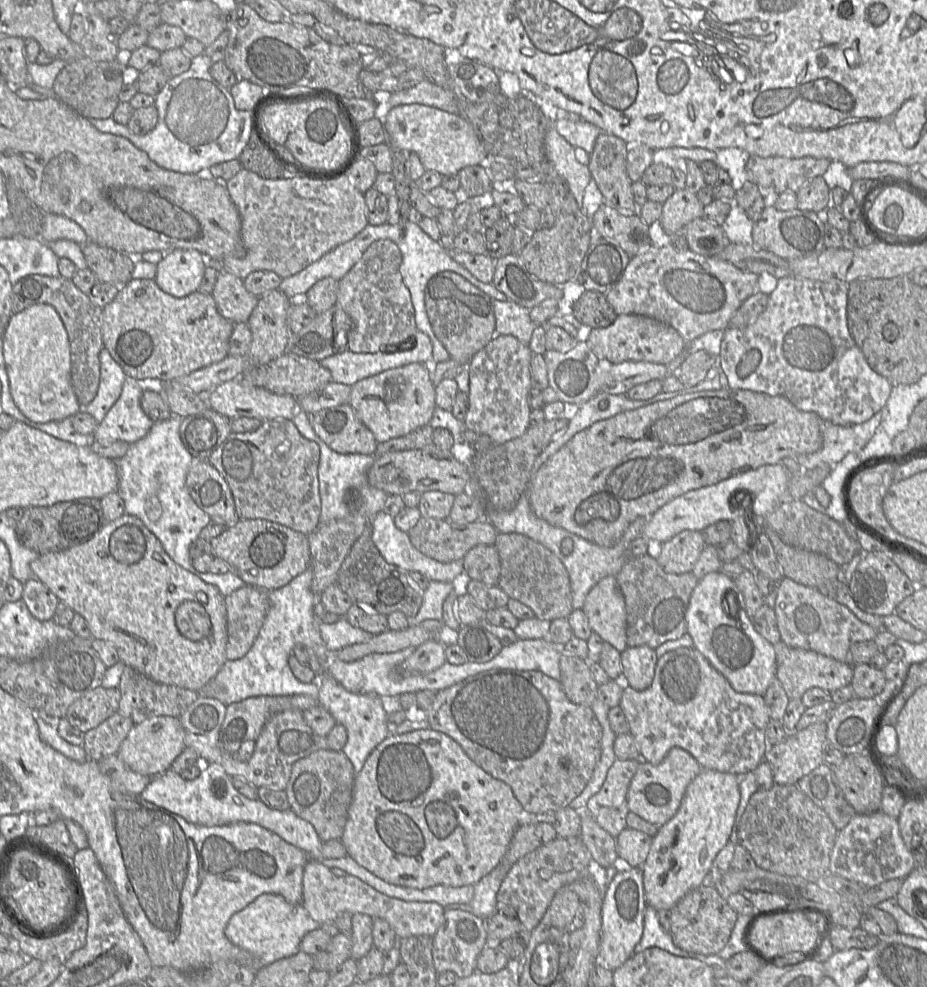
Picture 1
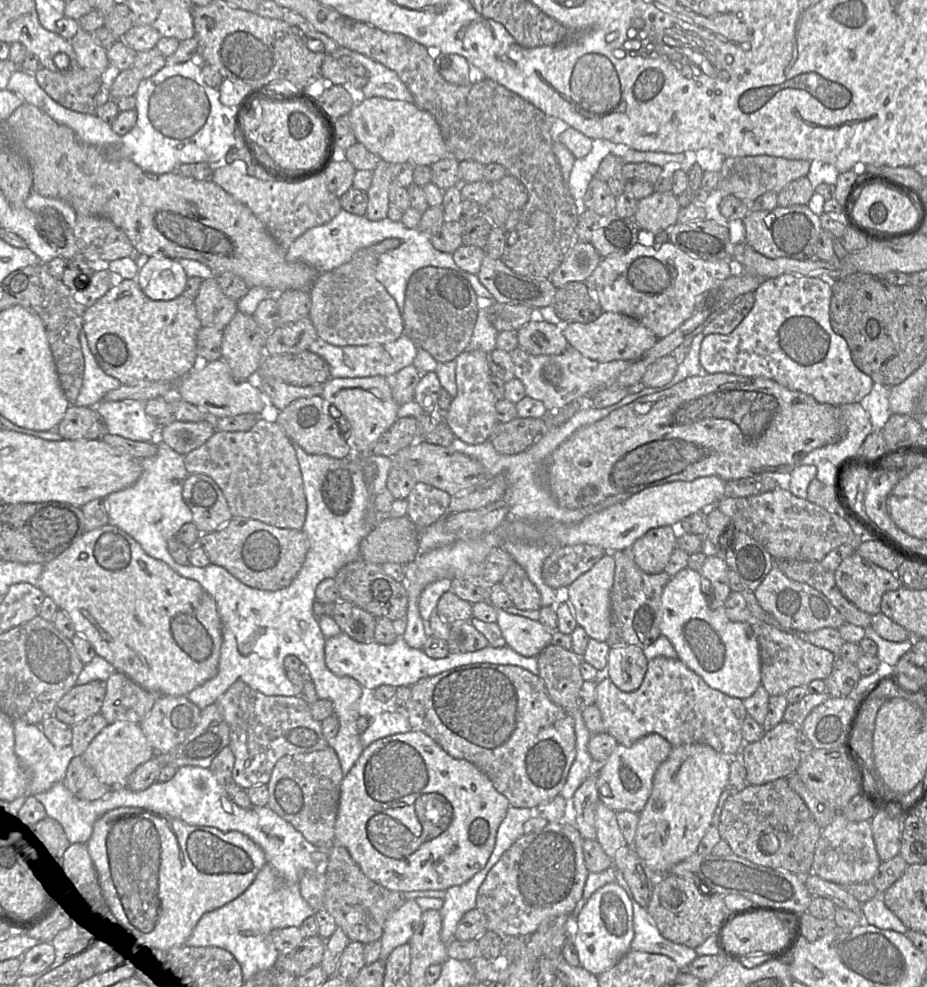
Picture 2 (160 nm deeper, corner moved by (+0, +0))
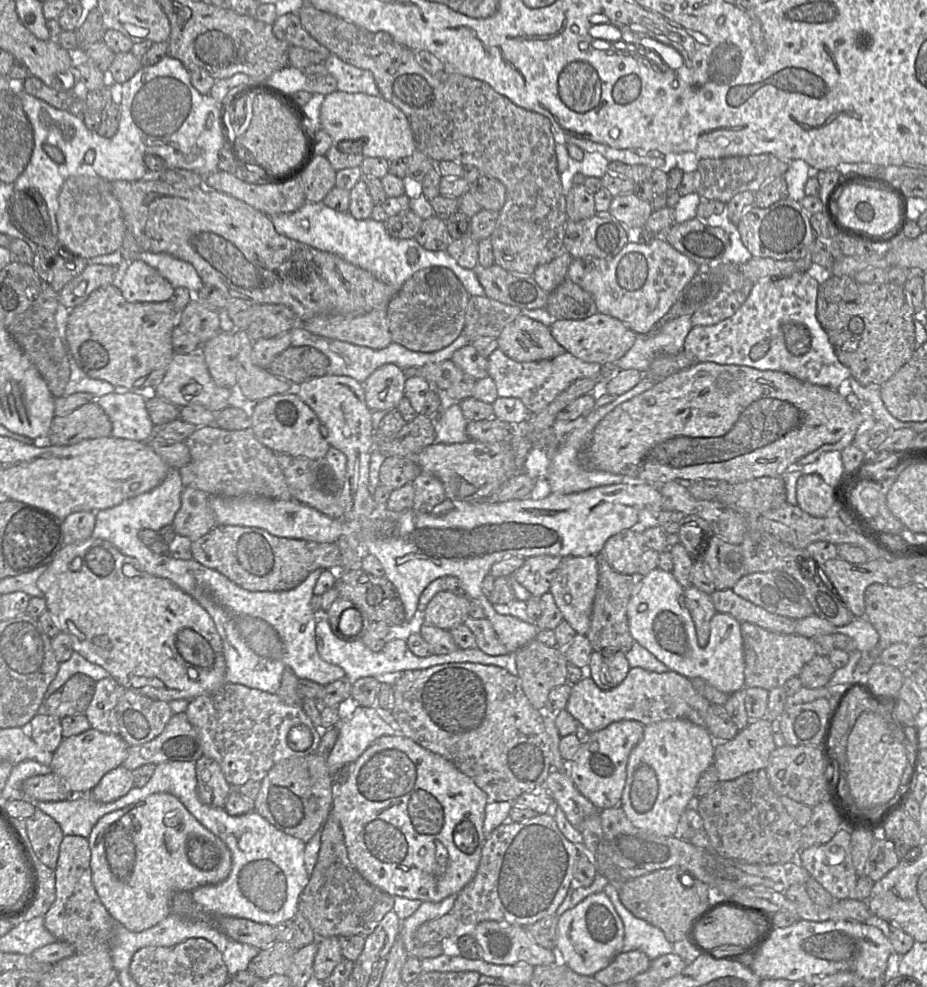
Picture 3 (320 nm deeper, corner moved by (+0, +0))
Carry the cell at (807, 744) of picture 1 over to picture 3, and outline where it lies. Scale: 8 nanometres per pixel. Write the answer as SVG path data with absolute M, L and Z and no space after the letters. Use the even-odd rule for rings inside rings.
M750 720L733 739L714 746L713 766L719 781L734 780L748 772L765 769L776 747L771 722Z

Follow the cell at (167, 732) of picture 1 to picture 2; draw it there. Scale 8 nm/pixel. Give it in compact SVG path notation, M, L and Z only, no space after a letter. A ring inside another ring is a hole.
M117 721L103 728L80 756L97 778L112 788L125 786L135 769L152 759L155 754L156 752L147 742L139 723Z

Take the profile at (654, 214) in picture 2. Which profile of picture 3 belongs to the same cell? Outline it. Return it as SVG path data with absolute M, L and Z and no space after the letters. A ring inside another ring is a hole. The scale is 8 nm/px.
M635 193L615 195L608 210L613 218L629 230L645 227L645 223L652 212L651 203L642 200Z

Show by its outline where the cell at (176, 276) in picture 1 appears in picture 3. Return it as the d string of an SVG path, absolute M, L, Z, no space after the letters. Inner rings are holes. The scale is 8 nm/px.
M133 260L118 283L123 297L128 302L168 301L175 288L155 268L142 260Z

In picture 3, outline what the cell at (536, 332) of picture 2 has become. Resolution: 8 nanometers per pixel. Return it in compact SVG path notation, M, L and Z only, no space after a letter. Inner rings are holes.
M520 315L504 327L497 337L498 348L517 362L531 362L557 357L566 350L552 336L550 327L528 316Z

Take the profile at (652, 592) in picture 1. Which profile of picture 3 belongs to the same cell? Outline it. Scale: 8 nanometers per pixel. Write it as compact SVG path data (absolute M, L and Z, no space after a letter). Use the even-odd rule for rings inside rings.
M601 555L598 558L598 584L590 618L590 628L585 635L593 650L617 649L628 652L635 643L628 624L627 607L639 583L639 576L620 574L613 570Z

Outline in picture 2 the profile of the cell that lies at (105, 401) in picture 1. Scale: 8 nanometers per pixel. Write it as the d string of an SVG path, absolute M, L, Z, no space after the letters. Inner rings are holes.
M84 330L80 332L79 339L84 356L85 369L83 384L74 404L95 408L103 401L109 391L118 389L122 383L117 378L106 374L100 368L89 348Z

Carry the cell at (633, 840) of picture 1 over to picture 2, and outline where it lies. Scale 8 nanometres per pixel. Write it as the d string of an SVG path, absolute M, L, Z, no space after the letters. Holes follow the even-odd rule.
M601 802L595 809L596 840L605 853L612 859L621 847L627 846L616 819L616 812Z

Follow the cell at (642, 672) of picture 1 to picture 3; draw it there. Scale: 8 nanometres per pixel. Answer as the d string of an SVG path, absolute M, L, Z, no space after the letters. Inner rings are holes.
M617 649L593 651L587 667L587 675L602 690L618 686L630 671L625 653Z

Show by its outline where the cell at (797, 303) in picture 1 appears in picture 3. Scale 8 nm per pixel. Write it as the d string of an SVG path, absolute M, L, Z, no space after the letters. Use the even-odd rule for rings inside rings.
M808 272L757 281L745 302L731 317L710 326L693 326L685 338L684 351L692 355L696 362L780 371L801 381L837 390L851 377L851 373L838 360L826 332L817 320L818 287L818 279Z

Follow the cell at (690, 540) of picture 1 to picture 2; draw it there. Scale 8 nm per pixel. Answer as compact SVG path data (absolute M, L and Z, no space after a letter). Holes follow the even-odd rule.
M664 526L649 530L628 549L635 564L649 574L664 571L672 552L677 548L677 527Z

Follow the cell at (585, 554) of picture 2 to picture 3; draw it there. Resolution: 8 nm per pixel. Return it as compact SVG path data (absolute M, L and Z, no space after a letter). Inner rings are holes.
M547 555L529 557L511 577L526 588L532 596L540 597L549 592L561 558Z

